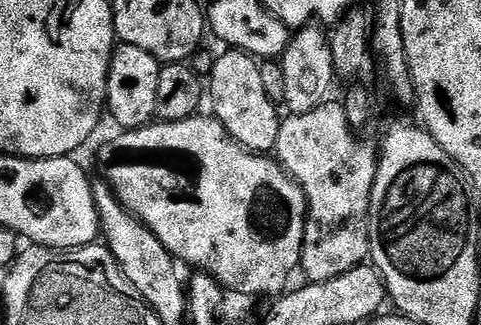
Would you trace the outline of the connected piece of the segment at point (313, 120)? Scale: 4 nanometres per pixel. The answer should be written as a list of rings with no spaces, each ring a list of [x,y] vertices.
[[[325,103],[314,111],[288,113],[278,127],[278,143],[274,150],[275,160],[293,177],[304,192],[308,215],[304,220],[304,238],[300,252],[300,269],[309,282],[329,281],[354,267],[365,264],[368,255],[368,212],[370,191],[374,185],[378,149],[365,138],[356,134],[346,119],[343,104]]]

